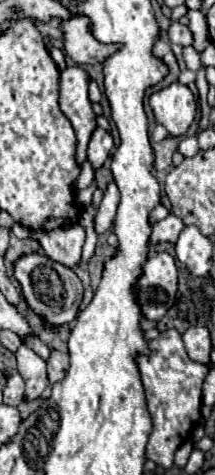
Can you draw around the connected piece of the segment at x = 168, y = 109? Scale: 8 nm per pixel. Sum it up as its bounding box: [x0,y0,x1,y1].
[149,83,197,137]

